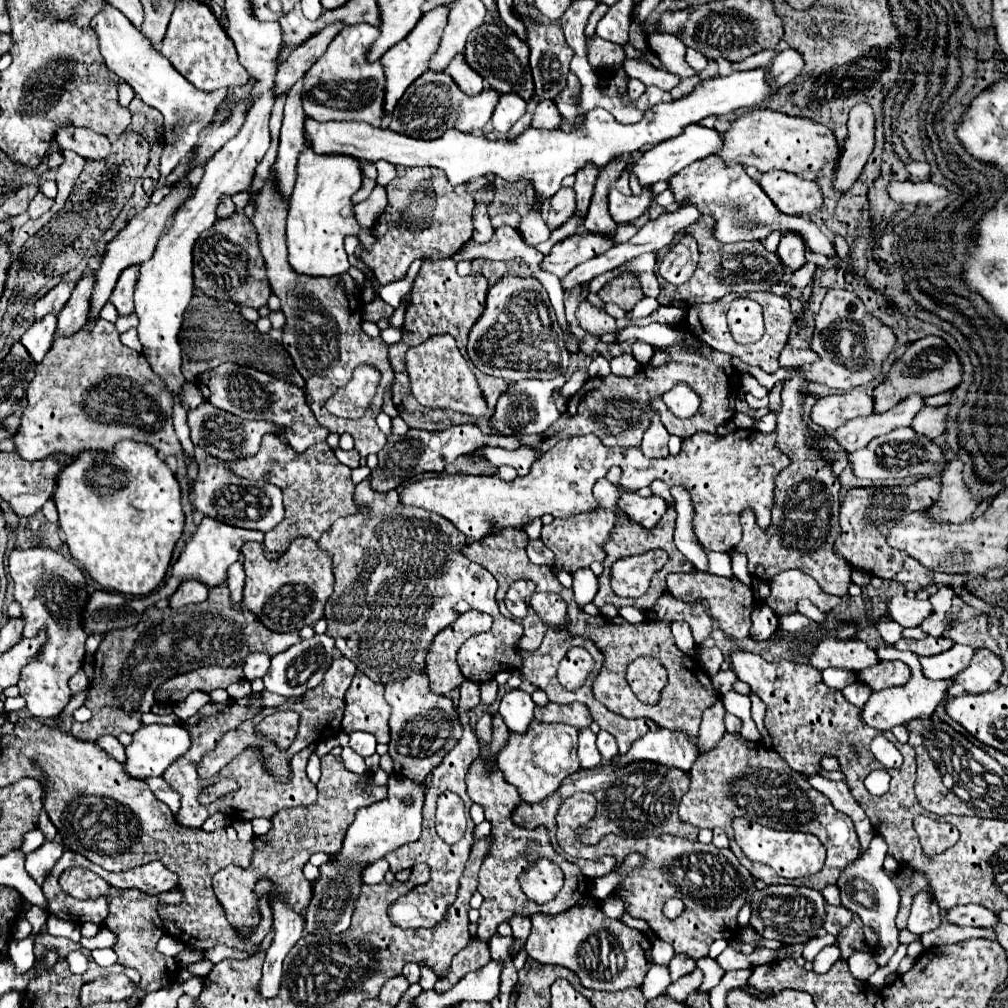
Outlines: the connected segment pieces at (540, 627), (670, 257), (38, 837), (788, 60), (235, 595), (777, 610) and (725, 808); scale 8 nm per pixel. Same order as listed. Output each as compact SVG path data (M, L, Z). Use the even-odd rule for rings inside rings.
M530 609L524 619L514 619L514 621L524 627L524 635L516 643L518 649L528 649L528 651L536 649L548 631L548 623L544 623L542 617L534 609Z
M684 235L670 251L668 255L662 259L658 273L674 283L680 285L686 279L690 279L690 275L694 273L694 267L698 263L698 247L696 241L690 235Z
M34 829L34 831L30 831L28 837L24 839L24 843L22 843L22 851L24 851L24 853L32 853L32 851L38 849L42 843L44 843L44 835L42 835L42 831L40 831L40 829Z
M786 49L772 61L770 75L774 75L774 83L778 83L778 87L784 87L792 83L802 69L804 69L804 55L796 49Z
M236 561L230 569L228 569L228 589L230 589L230 597L232 597L232 605L242 605L242 591L244 591L244 567L240 561Z
M788 569L770 579L770 595L766 605L774 611L776 617L790 615L798 611L798 601L810 599L820 611L828 613L842 603L842 597L834 597L820 589L820 585L806 573L798 569Z
M726 733L720 743L698 757L698 763L690 769L690 789L680 801L680 819L698 829L724 829L730 837L730 849L738 857L738 861L760 881L766 885L806 885L812 889L824 889L830 883L836 883L842 871L860 857L860 843L852 825L852 819L834 809L834 805L820 791L812 789L804 775L790 769L788 763L770 747L762 743L746 743L740 733ZM734 817L754 819L762 825L782 827L788 831L806 831L816 835L826 851L826 865L822 871L810 877L800 879L784 879L772 867L760 865L744 857L740 847L734 841L732 825L724 821L732 821Z

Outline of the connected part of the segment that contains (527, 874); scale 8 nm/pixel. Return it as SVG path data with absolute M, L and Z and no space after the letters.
M538 859L538 863L522 873L522 891L538 905L548 903L556 897L562 887L562 869L550 859Z

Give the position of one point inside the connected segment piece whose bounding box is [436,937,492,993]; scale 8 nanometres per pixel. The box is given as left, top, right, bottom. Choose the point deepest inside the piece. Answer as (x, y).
(475, 955)

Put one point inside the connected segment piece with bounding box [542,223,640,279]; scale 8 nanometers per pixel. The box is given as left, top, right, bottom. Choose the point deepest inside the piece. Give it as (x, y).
(565, 255)

